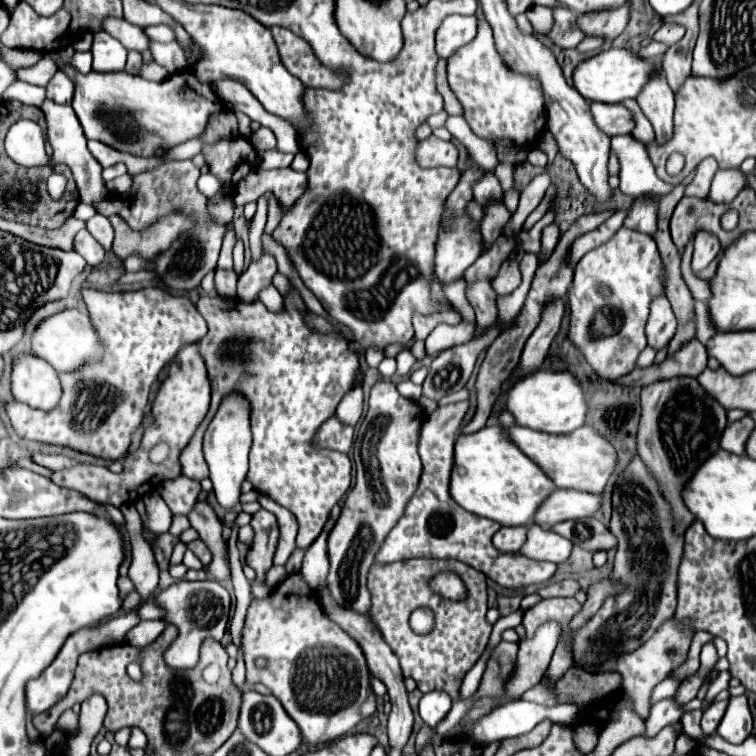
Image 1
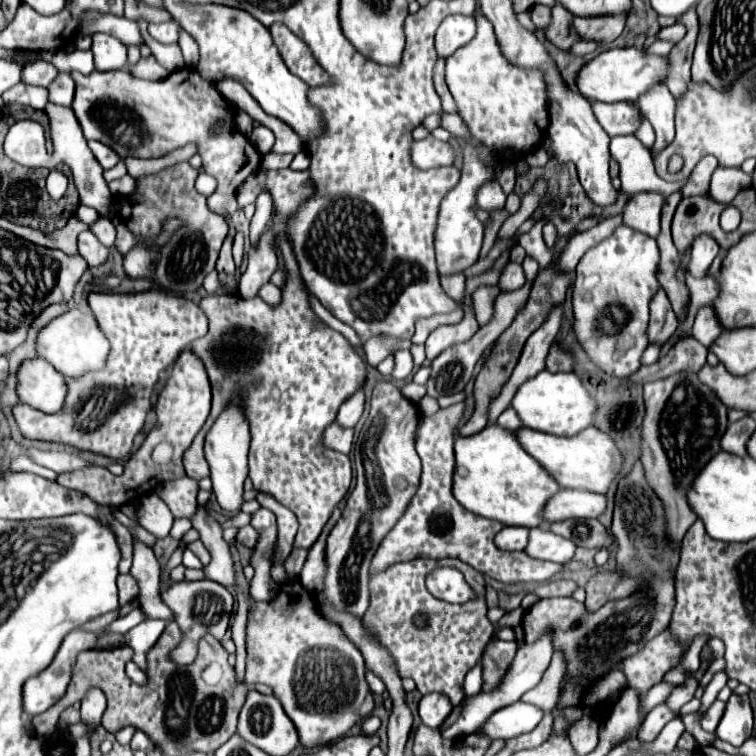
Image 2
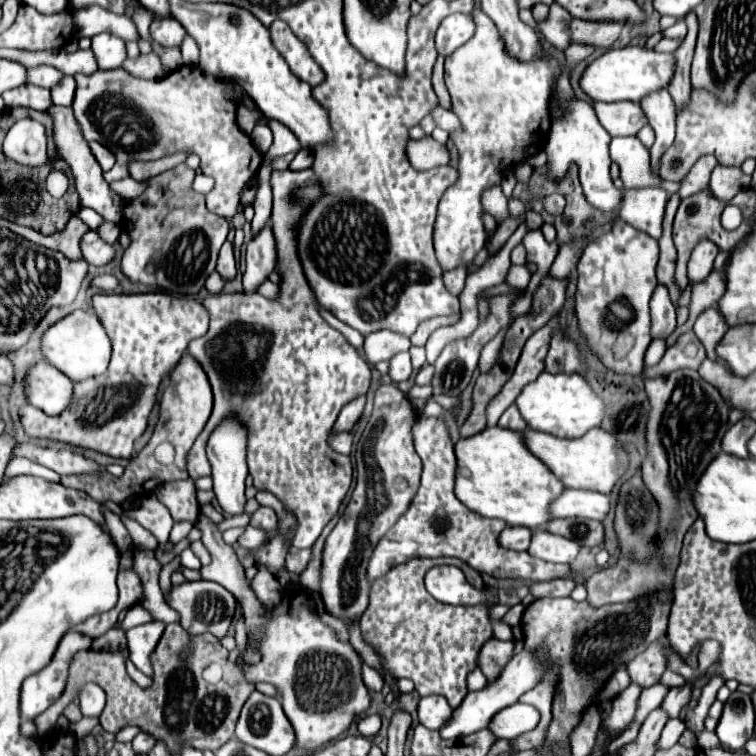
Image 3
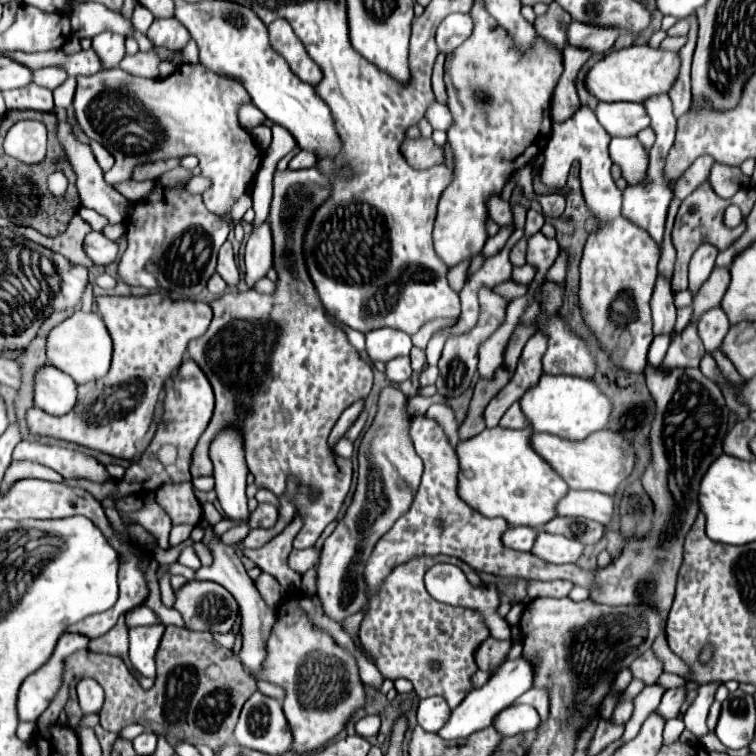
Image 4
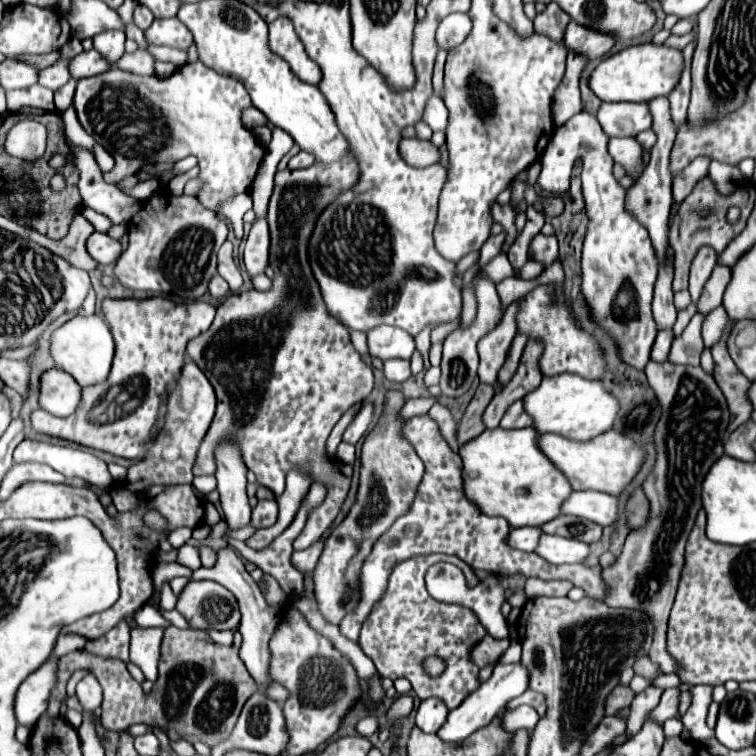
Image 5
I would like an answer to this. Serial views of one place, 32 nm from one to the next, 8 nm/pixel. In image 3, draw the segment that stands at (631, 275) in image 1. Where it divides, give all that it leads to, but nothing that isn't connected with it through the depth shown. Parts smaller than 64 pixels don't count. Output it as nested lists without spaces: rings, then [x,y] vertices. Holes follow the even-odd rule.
[[[616,220],[612,232],[592,242],[580,262],[578,262],[578,284],[576,284],[576,296],[574,296],[574,308],[578,316],[578,330],[588,342],[590,352],[604,364],[606,370],[618,372],[618,374],[640,374],[644,366],[644,352],[650,344],[650,310],[648,302],[654,294],[654,288],[658,286],[656,280],[656,264],[658,264],[658,242],[650,238],[646,232],[640,232],[626,224],[624,220]],[[614,302],[620,302],[630,308],[628,320],[618,318],[610,308]]]

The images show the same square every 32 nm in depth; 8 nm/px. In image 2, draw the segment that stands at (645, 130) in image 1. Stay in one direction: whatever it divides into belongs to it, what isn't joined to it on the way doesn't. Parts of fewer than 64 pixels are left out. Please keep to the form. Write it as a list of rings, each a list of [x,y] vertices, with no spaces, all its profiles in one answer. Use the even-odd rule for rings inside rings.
[[[642,120],[642,124],[638,126],[638,132],[634,132],[634,136],[636,136],[646,148],[650,148],[650,146],[654,144],[654,130],[652,130],[652,126],[650,126],[648,120]]]

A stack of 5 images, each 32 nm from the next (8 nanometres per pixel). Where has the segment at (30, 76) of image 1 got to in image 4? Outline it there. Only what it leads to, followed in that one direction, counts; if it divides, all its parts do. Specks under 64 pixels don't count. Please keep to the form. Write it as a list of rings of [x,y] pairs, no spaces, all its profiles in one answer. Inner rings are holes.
[[[56,66],[34,70],[34,84],[40,84],[40,86],[50,88],[50,90],[60,86],[66,78],[68,78],[68,74],[62,68],[56,68]]]

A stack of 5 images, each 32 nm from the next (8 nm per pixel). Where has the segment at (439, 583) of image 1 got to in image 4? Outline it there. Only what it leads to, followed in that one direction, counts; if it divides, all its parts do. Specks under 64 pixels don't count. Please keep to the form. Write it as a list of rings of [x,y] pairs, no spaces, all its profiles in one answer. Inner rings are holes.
[[[434,564],[428,572],[426,572],[426,590],[430,592],[430,596],[434,596],[436,600],[444,602],[444,604],[456,604],[456,606],[468,606],[474,610],[480,610],[486,618],[486,624],[490,628],[490,634],[498,640],[510,640],[510,626],[506,624],[504,618],[500,618],[496,614],[496,608],[500,604],[500,594],[496,590],[494,584],[482,584],[478,588],[470,586],[470,582],[466,580],[464,572],[458,570],[456,566],[450,564]]]

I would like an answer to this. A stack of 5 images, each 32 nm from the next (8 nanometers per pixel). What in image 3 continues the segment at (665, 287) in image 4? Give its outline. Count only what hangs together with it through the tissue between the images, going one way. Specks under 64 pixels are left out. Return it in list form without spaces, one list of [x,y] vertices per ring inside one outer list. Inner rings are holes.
[[[662,284],[656,288],[650,300],[650,314],[652,314],[650,326],[652,338],[668,338],[676,328],[676,310],[672,306],[668,290]]]

